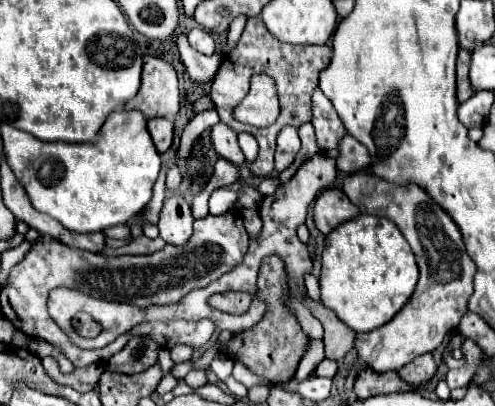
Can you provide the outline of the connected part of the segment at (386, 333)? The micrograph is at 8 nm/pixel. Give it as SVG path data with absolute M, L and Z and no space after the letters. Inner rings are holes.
M359 171L345 177L343 191L351 199L351 203L355 203L361 209L361 213L389 217L405 235L419 265L419 283L405 307L383 327L371 333L357 335L357 355L373 371L399 371L415 357L435 351L443 343L445 335L457 329L461 317L467 313L467 301L473 293L475 263L463 247L455 223L451 223L449 215L443 209L431 203L431 199L421 187L399 187L367 171ZM375 351L377 359L373 359Z

